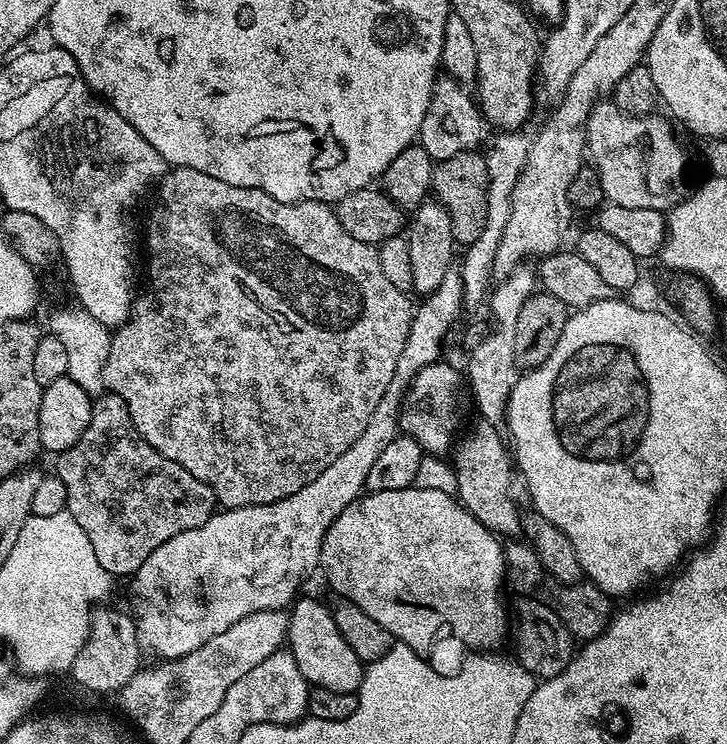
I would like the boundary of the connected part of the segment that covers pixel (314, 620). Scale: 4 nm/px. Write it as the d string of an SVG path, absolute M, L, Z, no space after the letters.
M297 599L288 612L287 651L291 652L294 662L298 662L298 670L302 670L302 678L308 680L312 688L325 688L335 692L355 693L364 677L365 661L350 650L346 638L338 634L338 626L334 626L334 618L330 618L327 603L320 600Z

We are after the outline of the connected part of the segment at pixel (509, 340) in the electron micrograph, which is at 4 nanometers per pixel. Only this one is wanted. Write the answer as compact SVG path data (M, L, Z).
M523 263L516 265L514 271L508 276L503 277L490 292L488 305L490 304L490 325L491 328L484 340L468 354L468 372L466 368L466 380L470 382L474 400L480 412L479 417L499 431L507 429L507 412L509 394L512 393L512 388L518 379L518 369L516 367L516 355L514 354L515 339L517 337L518 315L522 310L522 306L529 300L532 293L535 292L538 286L538 274L533 265Z

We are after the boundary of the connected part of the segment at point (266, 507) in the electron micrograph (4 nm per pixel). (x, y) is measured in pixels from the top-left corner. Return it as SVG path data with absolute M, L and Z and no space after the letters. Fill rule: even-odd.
M448 271L442 279L441 285L432 293L420 300L421 304L415 309L410 326L410 334L406 338L406 346L398 358L398 366L394 370L394 378L390 386L386 386L386 394L382 394L382 402L374 406L374 414L370 414L370 422L366 422L366 430L358 434L358 442L346 450L314 482L302 486L298 494L290 494L290 498L282 498L273 504L251 504L245 508L229 508L217 511L201 528L186 530L170 542L158 546L146 562L131 577L134 610L132 609L137 642L143 653L156 655L157 659L175 660L185 656L204 645L210 638L217 637L228 630L234 623L240 621L247 614L256 612L279 611L289 607L297 599L300 587L308 580L312 571L320 568L320 551L324 535L329 526L350 506L360 499L365 491L366 474L374 467L382 450L394 442L400 430L400 403L404 400L404 393L409 384L426 366L437 363L441 359L440 351L444 348L444 339L452 328L452 323L460 316L460 307L465 307L463 280L459 271Z

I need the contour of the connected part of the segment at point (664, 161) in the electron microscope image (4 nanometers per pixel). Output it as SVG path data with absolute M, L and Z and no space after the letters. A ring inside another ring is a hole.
M601 99L588 119L587 155L602 182L609 204L630 206L634 210L671 210L685 195L684 175L688 156L676 141L676 132L660 114L632 116L611 99Z

